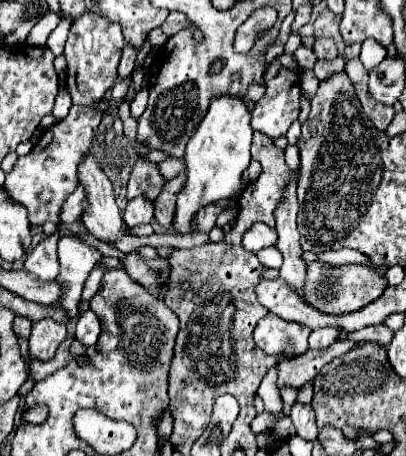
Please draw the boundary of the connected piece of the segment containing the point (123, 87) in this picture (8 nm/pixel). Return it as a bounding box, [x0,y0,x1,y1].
[111,77,132,103]

